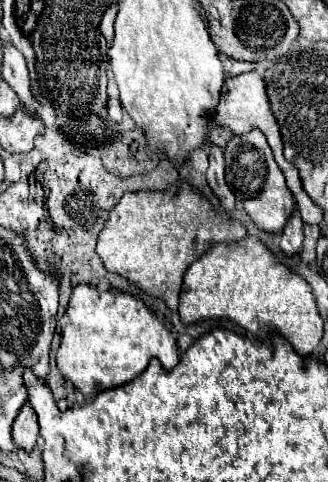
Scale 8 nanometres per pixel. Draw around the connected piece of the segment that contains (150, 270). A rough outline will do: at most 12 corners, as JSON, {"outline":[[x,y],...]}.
{"outline":[[185,181],[125,193],[99,233],[107,273],[177,311],[183,275],[247,231]]}

